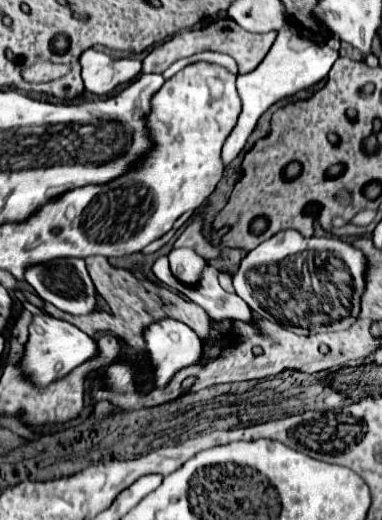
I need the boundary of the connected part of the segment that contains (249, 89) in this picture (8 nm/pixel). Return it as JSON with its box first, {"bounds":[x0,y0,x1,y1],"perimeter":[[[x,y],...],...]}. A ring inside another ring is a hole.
{"bounds":[222,23,338,165],"perimeter":[[[286,23],[278,31],[278,37],[276,37],[272,49],[268,51],[268,55],[264,57],[264,61],[252,73],[238,75],[236,89],[242,99],[242,113],[238,117],[236,127],[232,129],[232,133],[228,135],[228,139],[224,143],[224,149],[222,149],[224,165],[228,165],[242,151],[242,147],[248,141],[248,135],[256,129],[256,123],[266,113],[266,109],[270,109],[276,101],[290,97],[296,91],[308,89],[314,83],[318,83],[320,79],[324,79],[336,59],[338,59],[338,53],[334,49],[330,49],[326,43],[318,45],[310,39],[304,39],[298,35],[298,31],[290,23]]]}

